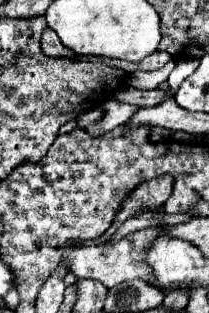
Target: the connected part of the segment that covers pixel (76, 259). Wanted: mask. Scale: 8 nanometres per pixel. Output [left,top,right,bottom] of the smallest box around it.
[67,228,157,288]

